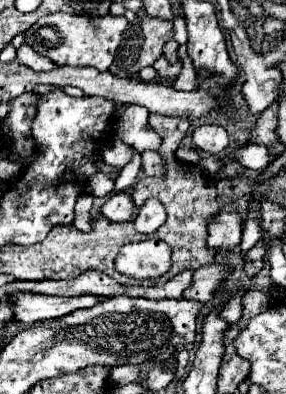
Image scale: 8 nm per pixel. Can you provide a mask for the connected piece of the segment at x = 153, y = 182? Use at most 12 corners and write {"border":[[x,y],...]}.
{"border":[[165,161],[135,183],[139,209],[163,203],[157,239],[173,275],[215,261],[207,247],[217,190],[199,165]]}

